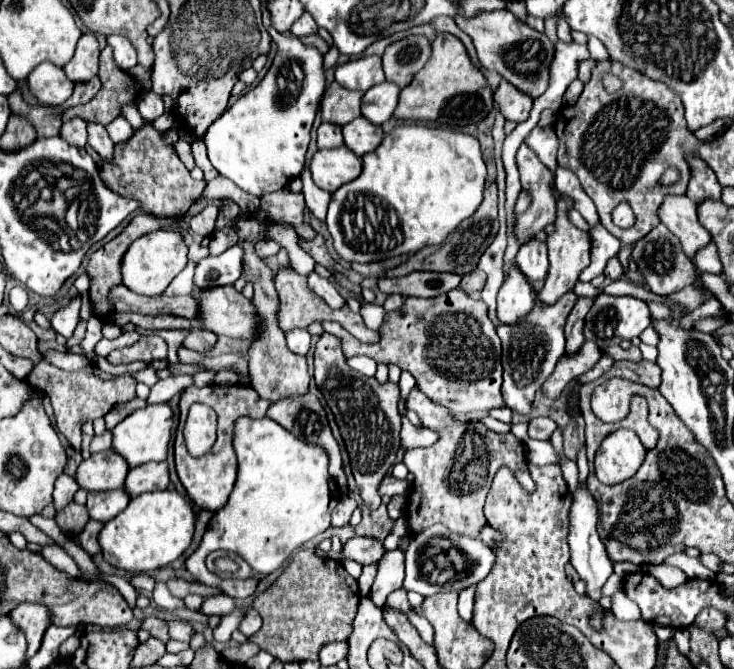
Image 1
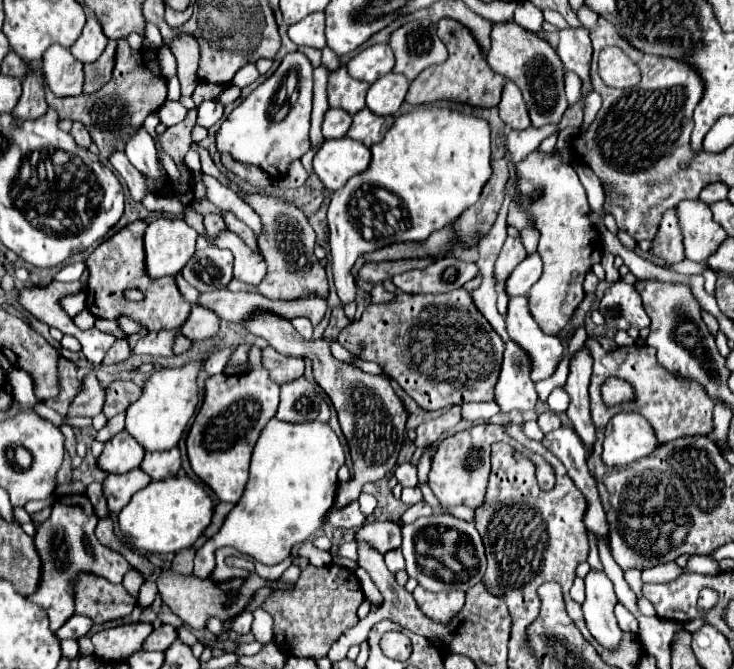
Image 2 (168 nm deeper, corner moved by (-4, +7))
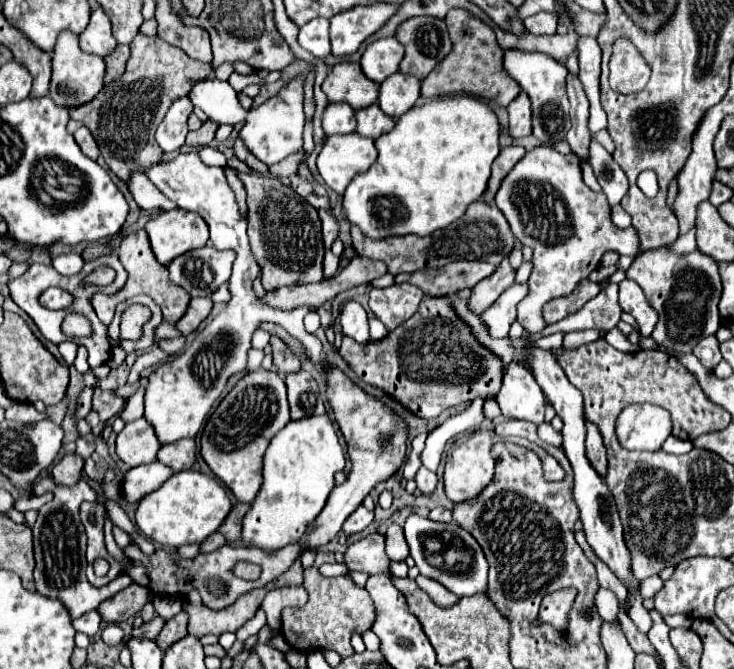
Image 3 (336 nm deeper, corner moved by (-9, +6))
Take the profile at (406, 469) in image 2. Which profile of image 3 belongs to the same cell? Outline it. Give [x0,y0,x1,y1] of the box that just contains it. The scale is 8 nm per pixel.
[415,467,437,495]

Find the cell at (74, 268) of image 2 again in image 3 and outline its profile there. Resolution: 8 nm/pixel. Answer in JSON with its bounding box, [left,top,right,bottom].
[53,253,83,275]

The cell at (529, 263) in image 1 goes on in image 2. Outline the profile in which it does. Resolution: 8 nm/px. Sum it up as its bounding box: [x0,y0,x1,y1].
[506,252,542,296]

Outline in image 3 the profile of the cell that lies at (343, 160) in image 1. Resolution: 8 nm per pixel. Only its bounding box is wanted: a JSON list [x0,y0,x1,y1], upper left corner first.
[317,133,377,195]

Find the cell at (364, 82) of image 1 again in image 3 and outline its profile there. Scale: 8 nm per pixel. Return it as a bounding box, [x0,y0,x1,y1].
[359,37,403,83]

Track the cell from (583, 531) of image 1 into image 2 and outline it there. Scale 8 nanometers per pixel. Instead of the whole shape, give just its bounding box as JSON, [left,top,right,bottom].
[582,570,622,648]

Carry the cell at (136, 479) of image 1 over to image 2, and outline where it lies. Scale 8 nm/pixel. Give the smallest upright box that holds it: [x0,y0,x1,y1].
[140,448,180,480]

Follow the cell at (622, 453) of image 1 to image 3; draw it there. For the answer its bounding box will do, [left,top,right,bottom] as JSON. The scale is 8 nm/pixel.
[617,403,671,451]

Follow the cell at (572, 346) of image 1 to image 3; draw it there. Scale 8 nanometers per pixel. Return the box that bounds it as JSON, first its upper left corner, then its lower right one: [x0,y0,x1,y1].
[587,421,607,479]

